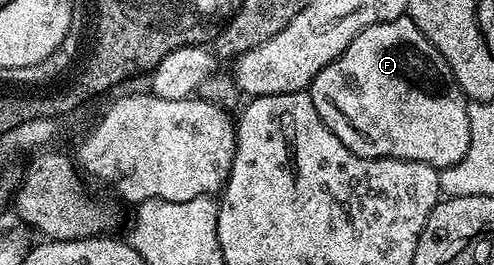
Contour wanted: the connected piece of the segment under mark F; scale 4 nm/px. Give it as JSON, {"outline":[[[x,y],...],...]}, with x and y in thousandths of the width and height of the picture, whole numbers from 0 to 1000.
{"outline":[[[828,64],[747,94],[690,200],[642,275],[626,355],[650,457],[698,551],[749,600],[852,608],[895,638],[925,623],[949,562],[949,377],[923,313],[901,215],[844,109]]]}

